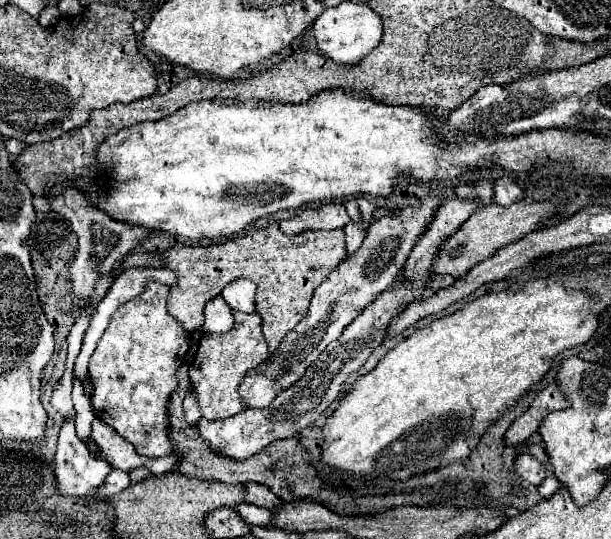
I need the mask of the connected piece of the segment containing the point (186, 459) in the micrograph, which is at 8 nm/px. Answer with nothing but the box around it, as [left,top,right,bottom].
[169,363,383,515]

